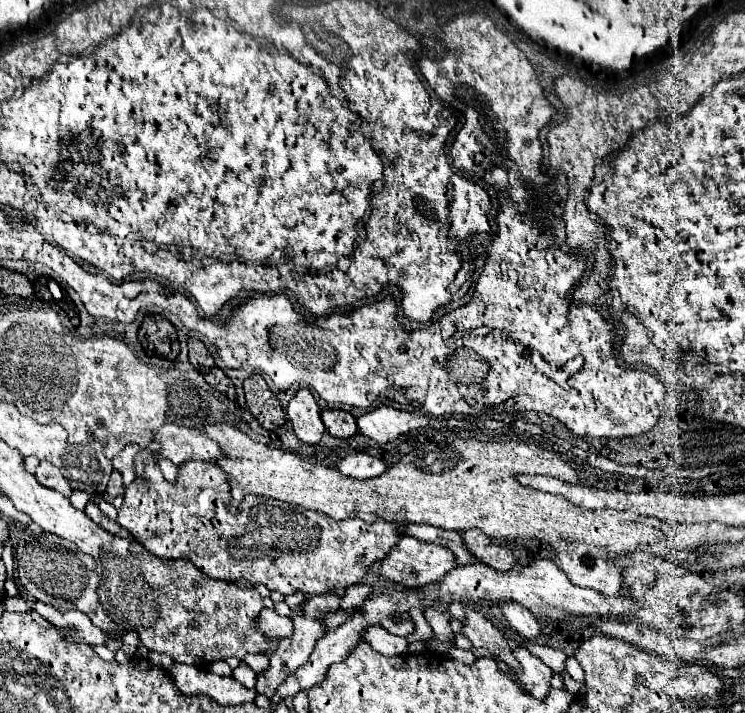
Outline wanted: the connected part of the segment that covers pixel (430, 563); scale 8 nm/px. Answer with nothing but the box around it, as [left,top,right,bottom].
[380,537,454,587]

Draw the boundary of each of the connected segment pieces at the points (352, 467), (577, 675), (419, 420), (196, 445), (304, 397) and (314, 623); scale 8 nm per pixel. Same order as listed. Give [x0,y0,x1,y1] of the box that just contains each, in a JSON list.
[[336,453,386,479],[566,657,584,681],[356,407,428,443],[154,423,222,467],[288,389,324,445],[256,615,326,697]]

